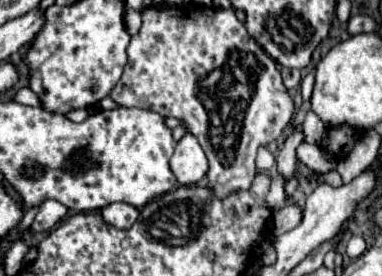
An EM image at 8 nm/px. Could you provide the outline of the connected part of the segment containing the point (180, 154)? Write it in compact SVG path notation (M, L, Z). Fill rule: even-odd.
M186 134L170 158L170 170L180 186L198 184L208 172L208 158L192 134Z

